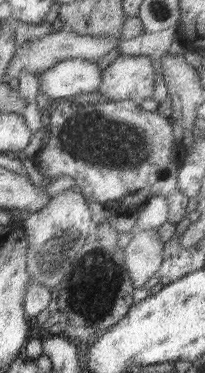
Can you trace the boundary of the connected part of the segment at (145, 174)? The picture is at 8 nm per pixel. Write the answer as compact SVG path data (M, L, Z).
M52 99L50 102L50 107L48 110L50 111L50 141L48 142L48 146L41 148L40 152L33 158L38 167L40 167L40 172L44 178L50 179L50 182L54 180L67 178L70 181L74 181L81 188L81 193L85 196L85 199L90 203L102 203L102 204L123 204L124 208L132 208L135 204L140 204L140 201L136 201L136 197L134 195L140 195L142 197L142 201L144 201L144 195L150 195L150 198L161 196L168 203L170 209L170 216L168 217L168 222L171 224L178 224L182 222L182 220L186 216L186 209L189 203L189 198L182 194L179 191L179 187L177 185L177 176L179 175L179 166L178 162L175 158L175 148L176 147L176 138L174 138L174 132L172 131L172 122L166 117L163 117L161 114L156 112L149 112L141 108L139 102L135 100L122 100L122 101L112 101L109 100L107 103L100 104L92 104L88 106L82 106L78 103L74 103L73 101L68 101L65 99Z

